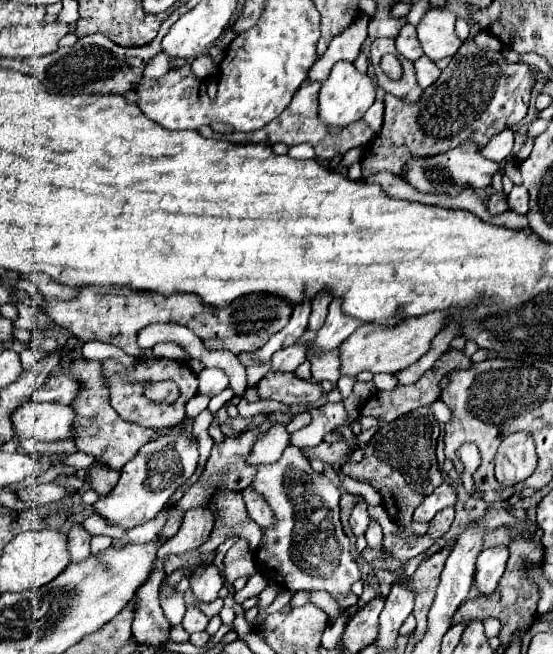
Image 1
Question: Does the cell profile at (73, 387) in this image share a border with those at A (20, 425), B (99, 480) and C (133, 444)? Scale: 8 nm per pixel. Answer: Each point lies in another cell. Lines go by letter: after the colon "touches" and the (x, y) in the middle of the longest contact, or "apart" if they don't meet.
A: touches (51, 401)
B: apart
C: touches (80, 389)

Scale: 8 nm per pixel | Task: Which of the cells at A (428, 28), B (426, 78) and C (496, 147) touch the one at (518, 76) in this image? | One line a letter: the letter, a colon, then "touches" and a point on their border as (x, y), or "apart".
A: touches (458, 49)
B: touches (433, 83)
C: touches (491, 137)

